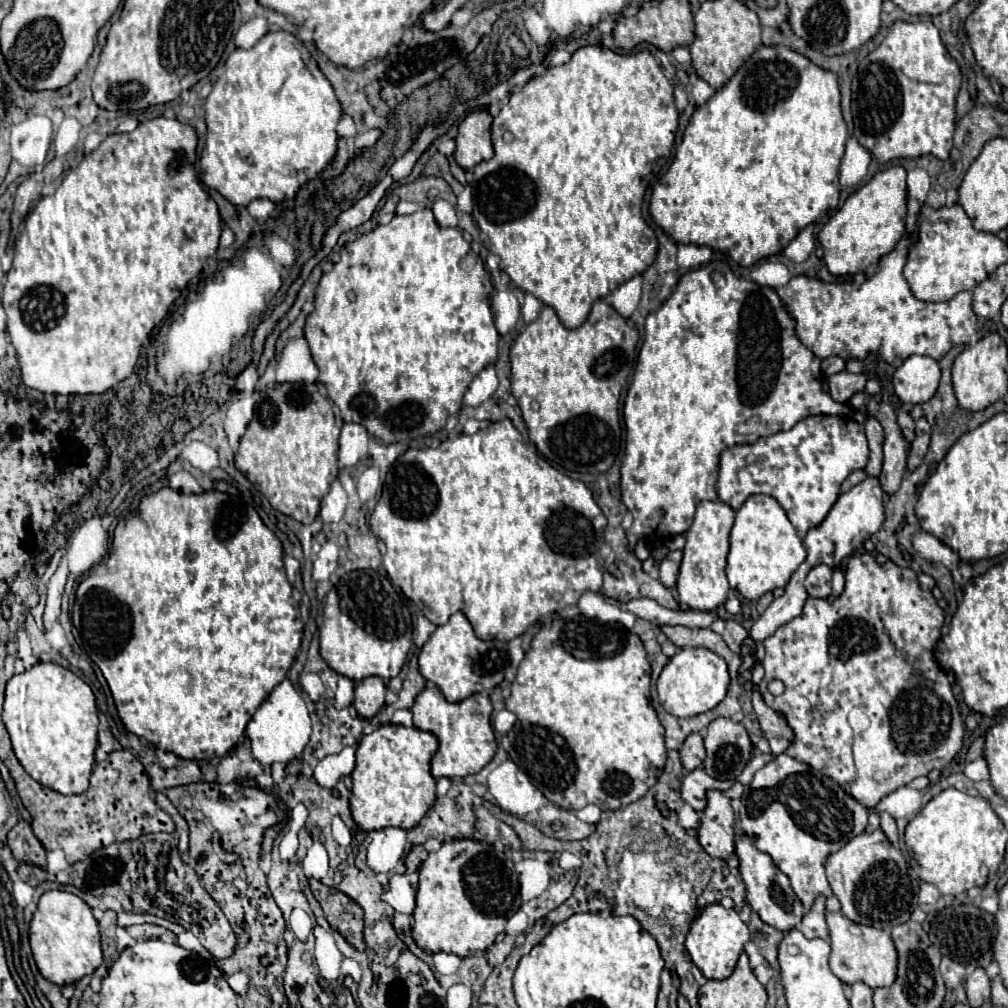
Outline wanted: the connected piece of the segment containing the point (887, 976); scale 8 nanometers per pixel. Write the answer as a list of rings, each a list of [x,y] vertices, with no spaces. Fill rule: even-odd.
[[[827,912],[827,926],[831,934],[831,972],[847,986],[863,982],[869,988],[887,988],[897,978],[897,948],[885,930],[855,924],[841,912]]]

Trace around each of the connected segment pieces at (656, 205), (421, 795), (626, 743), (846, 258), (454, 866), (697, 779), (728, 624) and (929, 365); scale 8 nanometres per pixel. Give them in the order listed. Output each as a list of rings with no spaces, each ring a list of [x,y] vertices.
[[[761,46],[739,70],[737,74],[719,90],[715,92],[707,104],[699,106],[695,114],[689,120],[689,126],[685,128],[683,142],[679,144],[673,164],[667,170],[667,174],[657,182],[651,194],[649,212],[657,226],[663,228],[667,236],[671,236],[677,244],[695,244],[695,246],[707,246],[713,250],[719,250],[723,254],[729,254],[739,266],[753,266],[763,258],[779,254],[797,234],[799,230],[807,228],[811,222],[815,222],[819,216],[827,214],[829,210],[837,208],[839,204],[839,178],[837,168],[845,152],[847,142],[847,126],[841,116],[841,104],[839,104],[839,84],[837,76],[829,70],[823,70],[809,62],[805,56],[783,48],[783,46]]]
[[[385,724],[375,732],[361,738],[357,744],[357,764],[351,772],[353,788],[351,788],[351,814],[355,824],[365,830],[383,830],[387,826],[397,826],[403,830],[411,830],[419,820],[427,814],[427,810],[435,804],[435,778],[431,776],[429,762],[437,750],[437,738],[429,732],[405,726]]]
[[[575,616],[571,620],[555,618],[551,624],[543,626],[539,630],[539,634],[533,638],[531,648],[527,650],[523,662],[519,664],[517,678],[511,684],[511,696],[507,700],[507,710],[517,714],[517,724],[509,732],[509,740],[511,740],[509,756],[513,758],[513,762],[517,762],[517,766],[521,766],[521,770],[525,770],[525,774],[529,776],[533,786],[537,786],[537,790],[541,790],[541,794],[551,804],[561,806],[565,810],[581,810],[587,804],[597,804],[601,810],[617,810],[621,806],[627,806],[631,802],[639,800],[641,796],[645,796],[645,792],[663,774],[663,768],[665,768],[665,762],[667,762],[665,728],[657,720],[657,714],[655,714],[655,710],[651,706],[651,700],[649,700],[649,678],[651,678],[651,664],[647,660],[645,648],[641,644],[639,636],[633,634],[631,630],[627,630],[625,626],[621,626],[621,624],[603,624],[603,622],[585,618],[585,616]]]
[[[891,166],[885,172],[877,172],[863,188],[853,192],[845,204],[839,208],[837,214],[831,216],[831,220],[823,226],[819,232],[819,242],[823,248],[823,262],[827,270],[833,276],[855,276],[859,272],[865,272],[869,266],[879,264],[879,260],[889,254],[897,242],[905,234],[905,212],[907,212],[907,184],[905,184],[907,172],[901,166]]]
[[[449,840],[437,852],[429,852],[419,868],[413,940],[427,952],[453,952],[465,958],[493,946],[519,906],[521,896],[513,864],[507,866],[485,842]]]
[[[697,768],[683,778],[681,796],[697,812],[703,812],[707,806],[707,790],[721,790],[723,792],[723,790],[729,790],[731,786],[733,786],[731,780],[715,780],[709,774],[705,774],[703,768]]]
[[[717,618],[709,628],[711,628],[713,632],[721,634],[723,640],[727,642],[727,646],[729,646],[733,652],[741,652],[741,644],[743,644],[743,640],[747,638],[747,630],[745,630],[739,622]]]
[[[915,354],[895,370],[893,388],[903,404],[923,404],[935,394],[939,378],[939,364],[929,356]]]

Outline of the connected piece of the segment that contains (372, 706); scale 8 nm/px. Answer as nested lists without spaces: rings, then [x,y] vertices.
[[[371,676],[355,686],[355,710],[361,718],[373,718],[385,706],[385,684],[381,678]]]

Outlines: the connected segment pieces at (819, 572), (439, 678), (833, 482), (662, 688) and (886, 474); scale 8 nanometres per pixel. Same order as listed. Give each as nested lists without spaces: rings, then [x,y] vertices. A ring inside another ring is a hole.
[[[825,564],[815,566],[805,578],[805,590],[813,598],[829,598],[831,594],[831,574],[833,570]]]
[[[461,612],[453,614],[447,624],[439,626],[419,654],[421,676],[433,682],[449,702],[461,702],[471,694],[493,690],[497,684],[503,682],[507,666],[509,666],[507,644],[499,640],[493,642],[479,640],[473,632],[473,626]]]
[[[811,416],[791,430],[759,438],[755,444],[733,446],[721,454],[717,492],[719,500],[739,510],[753,494],[773,496],[803,538],[807,530],[819,526],[835,504],[843,480],[869,462],[869,446],[863,424],[849,416]]]
[[[679,648],[657,680],[657,694],[661,706],[669,714],[689,718],[715,708],[725,698],[727,686],[729,686],[727,662],[719,654],[707,648]]]
[[[889,404],[879,406],[877,420],[885,430],[883,470],[881,470],[879,482],[885,492],[893,494],[901,484],[903,474],[907,472],[907,442],[903,438],[901,428],[897,426],[897,416]]]

